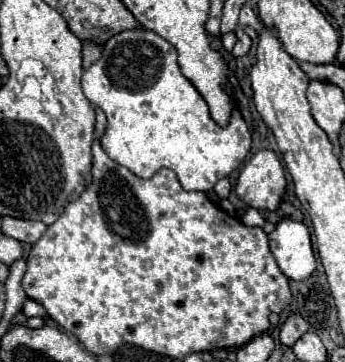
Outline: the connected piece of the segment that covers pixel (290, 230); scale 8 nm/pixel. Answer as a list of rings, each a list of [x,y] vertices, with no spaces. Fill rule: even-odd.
[[[283,219],[269,235],[269,249],[279,269],[293,281],[303,281],[315,271],[309,229],[293,219]]]

